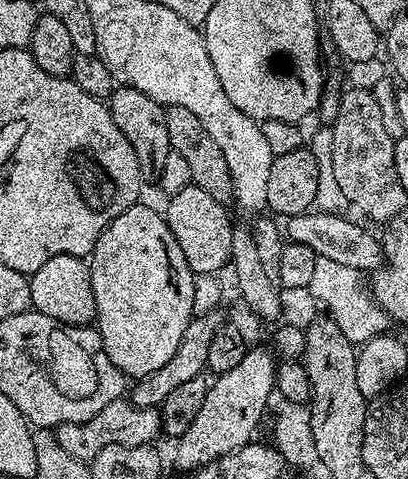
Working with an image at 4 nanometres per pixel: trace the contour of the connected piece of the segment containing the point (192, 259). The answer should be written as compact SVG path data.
M192 183L165 202L166 225L172 230L172 238L176 238L180 251L184 253L184 262L188 262L190 269L196 274L215 274L222 267L227 267L230 264L232 234L235 229L226 213L227 205L216 202L212 194L204 194L204 190Z

